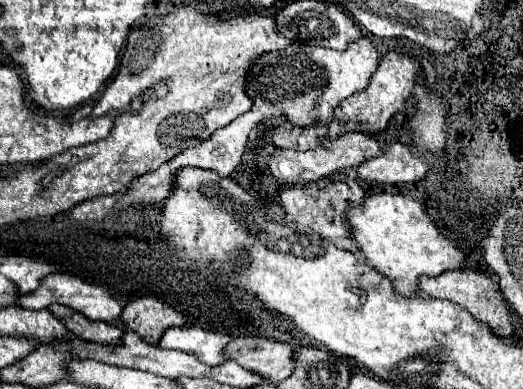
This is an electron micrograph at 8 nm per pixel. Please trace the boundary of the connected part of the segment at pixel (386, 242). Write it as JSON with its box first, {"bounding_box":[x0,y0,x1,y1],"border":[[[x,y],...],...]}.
{"bounding_box":[347,193,465,295],"border":[[[379,193],[365,199],[363,207],[347,211],[347,219],[353,227],[365,259],[383,275],[387,275],[393,287],[405,295],[419,295],[419,277],[435,277],[449,269],[459,269],[465,263],[465,251],[447,239],[435,225],[427,209],[405,195]]]}

